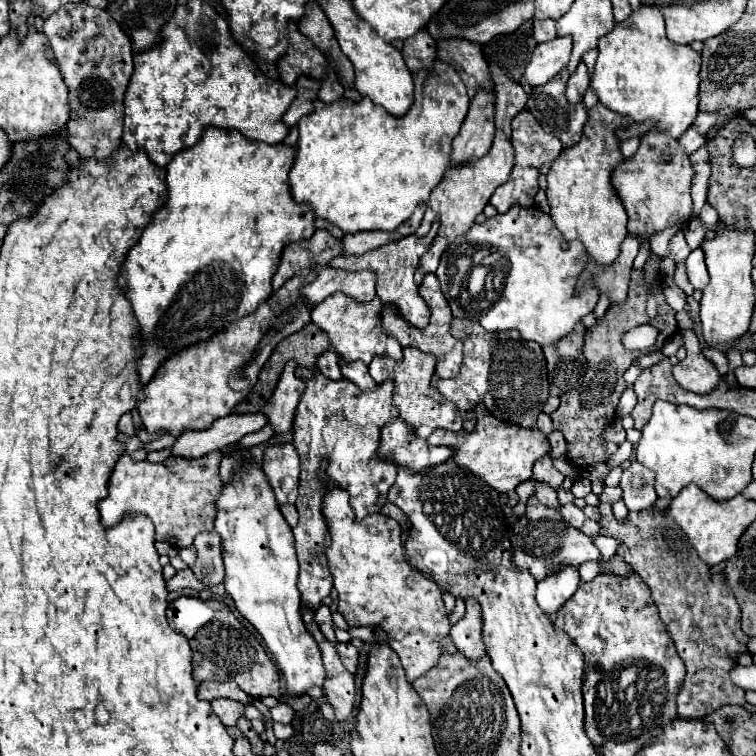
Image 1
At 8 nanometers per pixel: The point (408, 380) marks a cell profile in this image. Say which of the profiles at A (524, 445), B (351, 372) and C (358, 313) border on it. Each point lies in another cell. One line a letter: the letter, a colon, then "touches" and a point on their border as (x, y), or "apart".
A: touches (445, 429)
B: touches (371, 376)
C: touches (388, 356)

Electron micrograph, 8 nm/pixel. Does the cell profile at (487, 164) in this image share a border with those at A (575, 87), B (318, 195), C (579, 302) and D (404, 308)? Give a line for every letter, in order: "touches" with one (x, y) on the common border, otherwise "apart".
A: apart
B: touches (436, 185)
C: touches (450, 244)
D: touches (425, 254)

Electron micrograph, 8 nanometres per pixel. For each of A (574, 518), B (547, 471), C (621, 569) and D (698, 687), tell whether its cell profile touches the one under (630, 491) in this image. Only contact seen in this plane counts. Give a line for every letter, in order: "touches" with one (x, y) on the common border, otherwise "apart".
A: apart
B: apart
C: apart
D: touches (640, 510)

